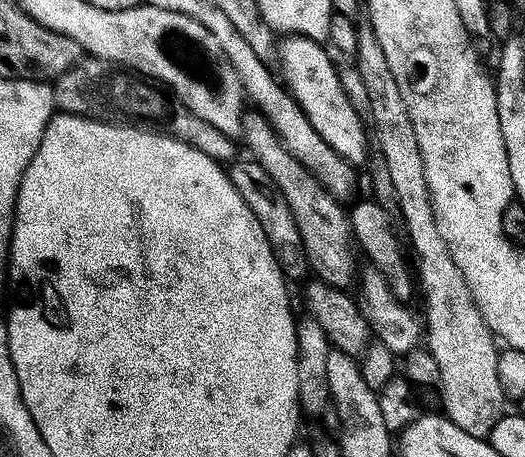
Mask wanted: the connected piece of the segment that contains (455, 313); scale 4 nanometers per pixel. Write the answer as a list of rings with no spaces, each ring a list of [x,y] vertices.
[[[359,19],[356,25],[358,37],[354,56],[372,106],[368,119],[372,125],[372,136],[378,139],[378,148],[382,151],[380,160],[387,164],[389,177],[395,184],[396,208],[398,212],[402,211],[402,220],[414,247],[420,296],[422,292],[426,299],[424,344],[440,366],[440,408],[451,422],[460,426],[460,430],[486,438],[504,415],[500,378],[496,378],[496,358],[500,348],[472,298],[472,290],[468,290],[468,282],[464,282],[464,274],[460,274],[460,266],[456,266],[448,250],[448,242],[444,242],[440,234],[440,226],[436,226],[434,204],[430,200],[428,178],[424,174],[424,158],[420,154],[420,142],[416,142],[416,126],[412,126],[412,114],[408,114],[400,86],[388,67],[384,46],[380,46],[380,38],[376,38],[370,19]]]

